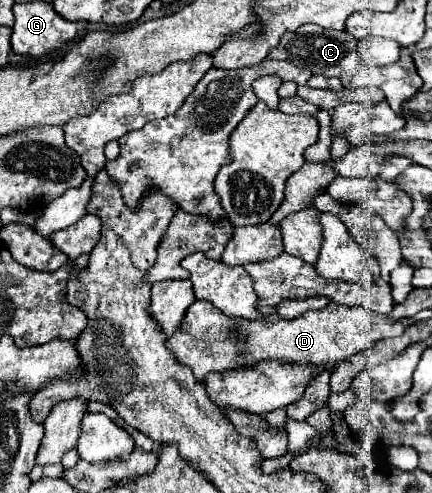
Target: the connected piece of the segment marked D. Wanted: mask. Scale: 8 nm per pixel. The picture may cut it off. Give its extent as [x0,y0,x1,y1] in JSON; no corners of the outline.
[168,300,414,382]

